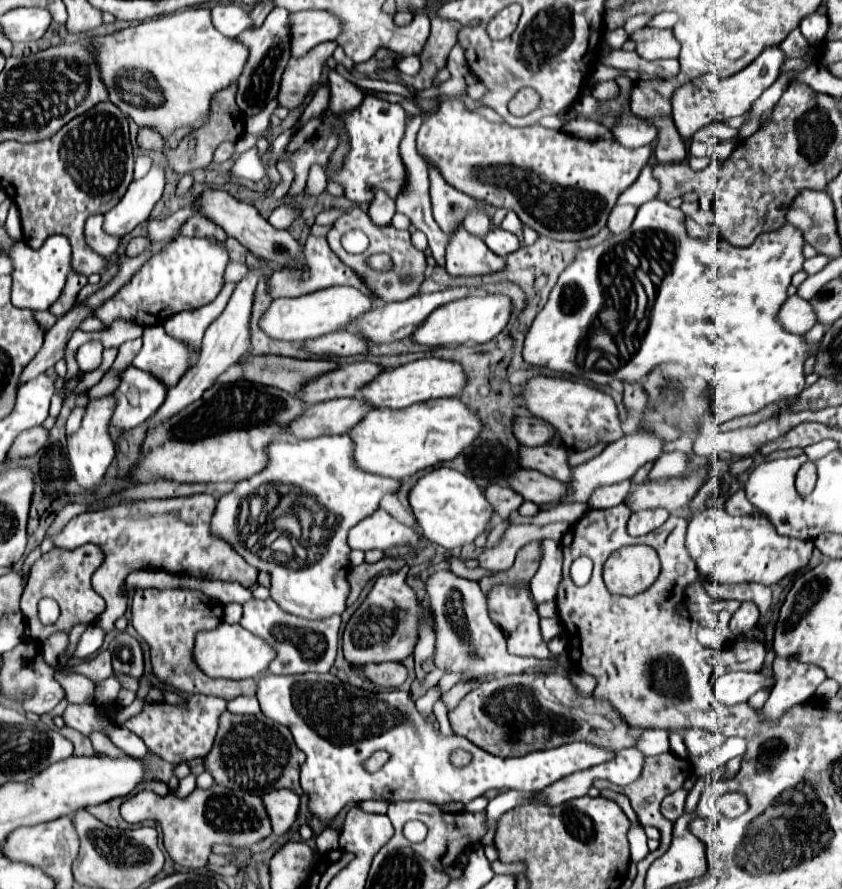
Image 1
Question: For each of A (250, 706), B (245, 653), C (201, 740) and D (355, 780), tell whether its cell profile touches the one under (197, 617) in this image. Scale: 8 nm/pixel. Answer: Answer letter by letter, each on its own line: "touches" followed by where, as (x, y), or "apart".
A: touches (241, 695)
B: touches (206, 673)
C: touches (208, 695)
D: touches (256, 687)

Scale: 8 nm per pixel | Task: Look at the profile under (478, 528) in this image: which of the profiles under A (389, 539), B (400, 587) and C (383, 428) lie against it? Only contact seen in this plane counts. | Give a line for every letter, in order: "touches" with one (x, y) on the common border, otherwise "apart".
A: touches (419, 532)
B: apart
C: touches (434, 467)

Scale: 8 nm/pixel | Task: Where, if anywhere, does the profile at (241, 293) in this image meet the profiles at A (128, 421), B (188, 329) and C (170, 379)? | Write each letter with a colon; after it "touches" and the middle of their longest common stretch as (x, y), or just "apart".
A: touches (160, 405)
B: touches (215, 319)
C: touches (184, 373)

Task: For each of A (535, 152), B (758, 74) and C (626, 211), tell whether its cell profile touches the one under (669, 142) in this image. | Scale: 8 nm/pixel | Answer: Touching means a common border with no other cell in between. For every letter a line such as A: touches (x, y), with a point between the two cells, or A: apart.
A: touches (654, 151)
B: touches (677, 131)
C: apart

